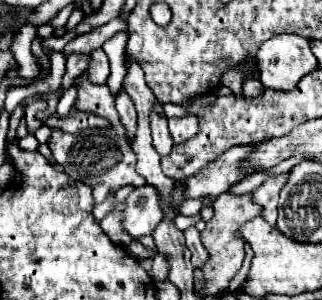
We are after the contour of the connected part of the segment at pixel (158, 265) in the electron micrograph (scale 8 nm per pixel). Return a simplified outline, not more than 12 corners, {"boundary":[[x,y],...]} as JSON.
{"boundary":[[163,257],[153,259],[151,277],[167,279],[167,265]]}

